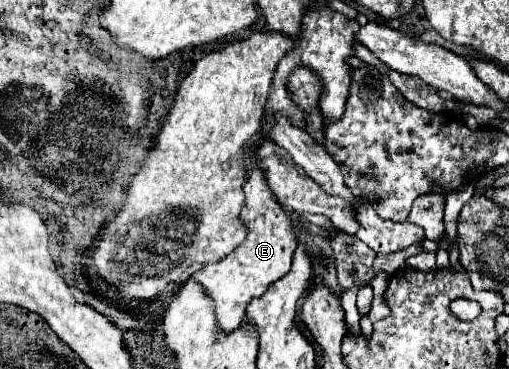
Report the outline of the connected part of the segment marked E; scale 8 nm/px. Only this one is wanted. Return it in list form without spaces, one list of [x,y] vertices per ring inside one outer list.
[[[259,164],[253,168],[243,190],[245,190],[245,208],[241,212],[241,218],[249,228],[247,238],[229,256],[213,264],[205,264],[201,270],[193,274],[193,278],[201,282],[207,294],[215,300],[217,322],[223,332],[239,328],[245,318],[245,308],[249,300],[261,296],[271,282],[279,280],[291,270],[293,254],[297,248],[295,222],[291,214],[285,212],[279,200],[273,196],[273,190],[269,188]]]

